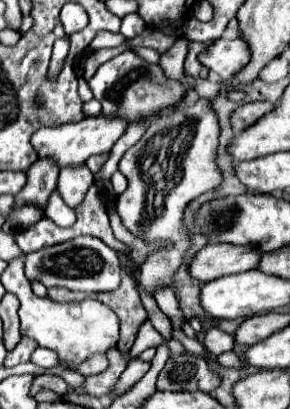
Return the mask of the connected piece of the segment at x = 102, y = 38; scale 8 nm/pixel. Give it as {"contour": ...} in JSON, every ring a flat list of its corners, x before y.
{"contour":[[109,31,99,32,91,41,89,47,91,50,98,50,101,48,117,47,125,43,125,37,121,33,112,33]]}

